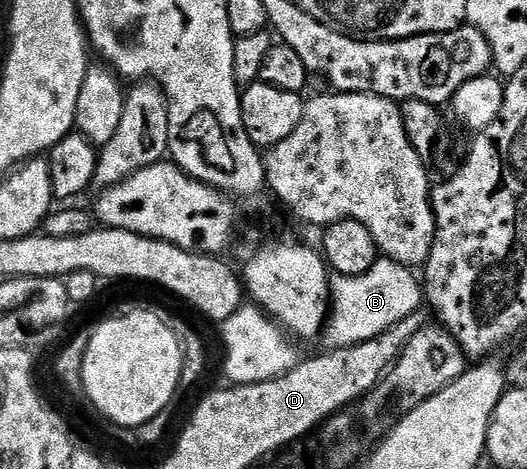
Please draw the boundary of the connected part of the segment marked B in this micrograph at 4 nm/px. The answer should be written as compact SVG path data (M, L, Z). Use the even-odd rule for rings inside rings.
M380 259L365 271L365 275L352 277L330 278L331 295L329 298L329 312L325 326L327 345L332 349L344 349L350 345L360 345L401 323L409 315L420 312L425 301L425 289L414 277L408 266Z

